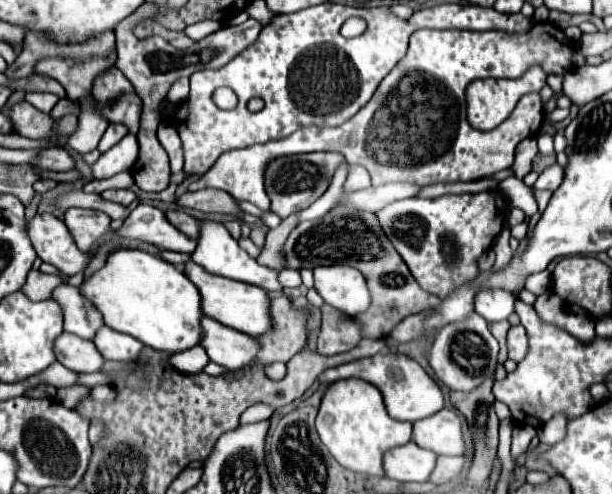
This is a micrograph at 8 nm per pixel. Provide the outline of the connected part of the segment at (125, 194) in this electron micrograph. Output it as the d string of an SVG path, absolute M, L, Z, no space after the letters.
M109 189L109 191L103 191L101 197L119 205L129 205L135 199L135 193L131 189Z

